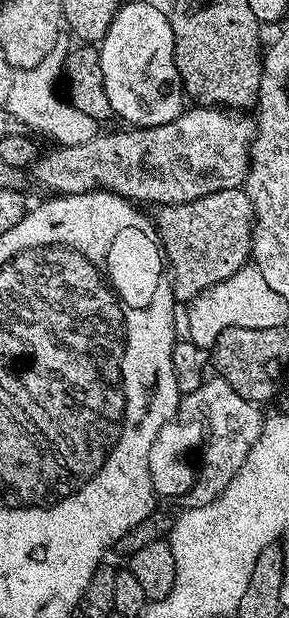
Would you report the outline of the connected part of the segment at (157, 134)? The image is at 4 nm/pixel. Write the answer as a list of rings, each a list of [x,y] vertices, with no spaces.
[[[198,104],[192,107],[192,110],[191,107],[184,109],[183,114],[169,124],[123,128],[127,130],[115,130],[112,134],[99,132],[85,144],[56,145],[48,154],[47,151],[40,153],[39,159],[30,167],[30,177],[57,196],[84,194],[86,190],[112,190],[136,204],[155,202],[156,207],[201,200],[201,196],[209,196],[209,192],[240,189],[246,183],[251,167],[251,141],[255,138],[256,119],[250,113],[232,112],[226,108]]]

